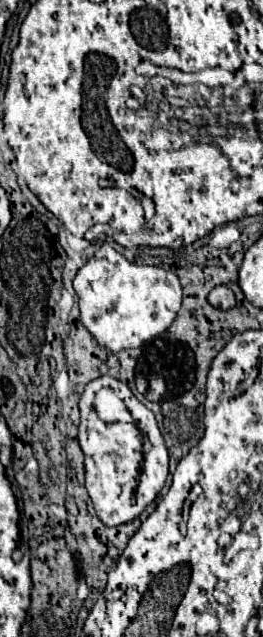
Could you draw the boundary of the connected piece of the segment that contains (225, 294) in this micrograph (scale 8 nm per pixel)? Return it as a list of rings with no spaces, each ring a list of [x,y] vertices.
[[[218,285],[218,287],[214,287],[212,291],[210,291],[210,295],[208,295],[208,303],[212,305],[212,307],[216,307],[216,309],[232,309],[234,305],[236,305],[236,301],[234,301],[234,293],[226,287],[226,285]]]

